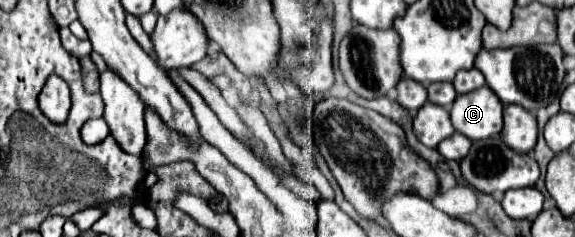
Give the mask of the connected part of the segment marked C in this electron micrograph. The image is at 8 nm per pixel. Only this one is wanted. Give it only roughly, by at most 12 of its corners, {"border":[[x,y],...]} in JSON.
{"border":[[487,86],[459,94],[451,122],[469,140],[497,136],[503,104]]}

